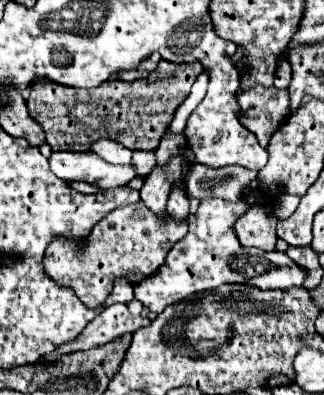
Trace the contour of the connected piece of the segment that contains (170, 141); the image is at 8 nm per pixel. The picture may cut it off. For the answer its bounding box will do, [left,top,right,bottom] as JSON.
[156,129,186,163]

